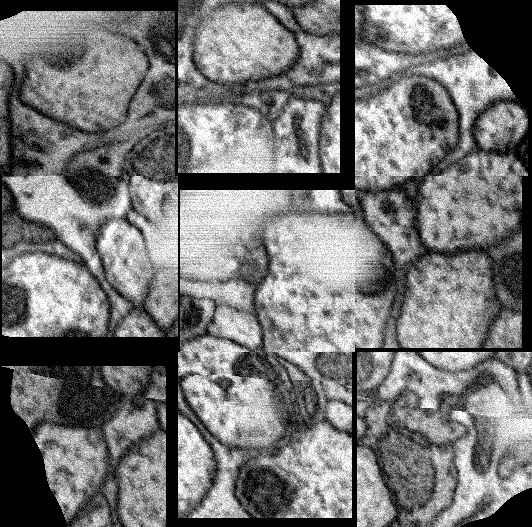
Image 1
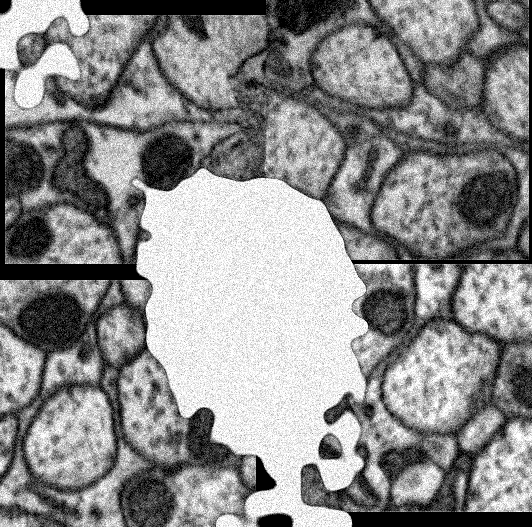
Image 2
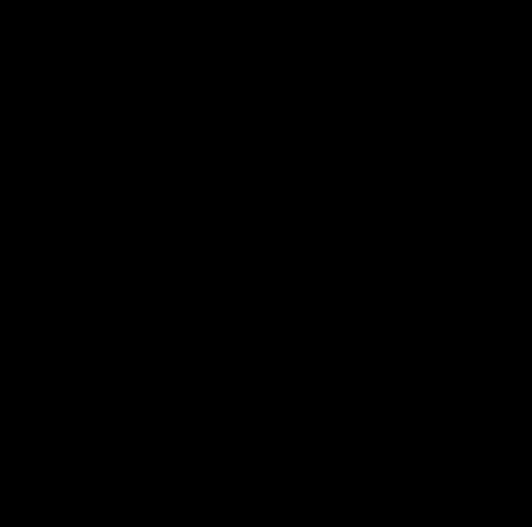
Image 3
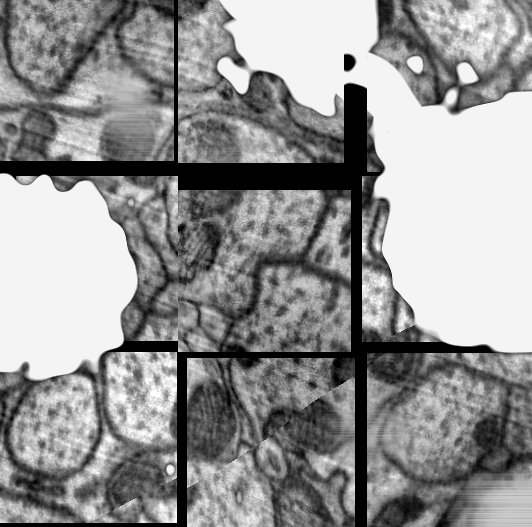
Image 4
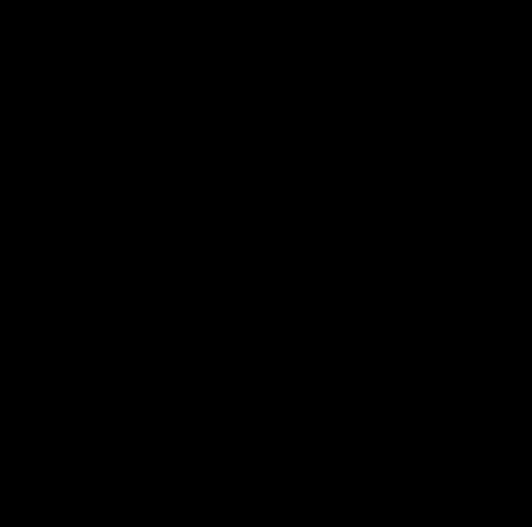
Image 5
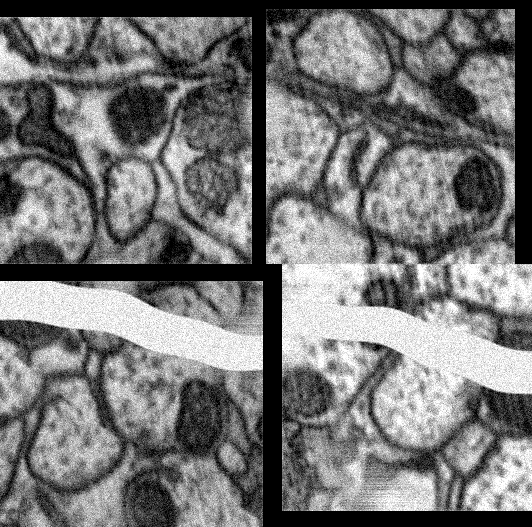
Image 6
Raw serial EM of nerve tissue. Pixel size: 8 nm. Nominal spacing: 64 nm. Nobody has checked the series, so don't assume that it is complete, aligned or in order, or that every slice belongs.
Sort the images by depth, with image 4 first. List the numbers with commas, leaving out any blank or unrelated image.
4, 2, 1, 6

